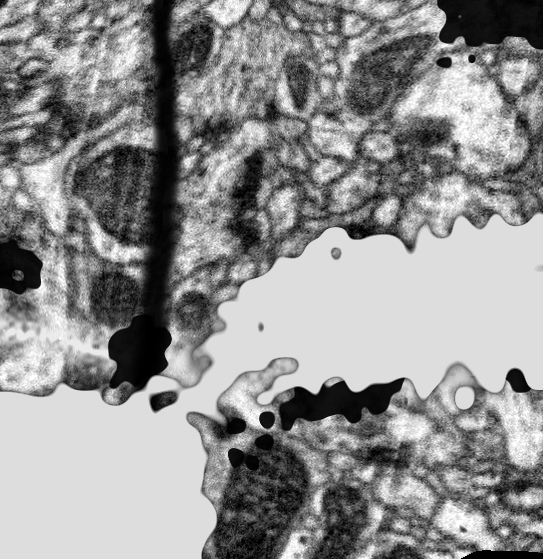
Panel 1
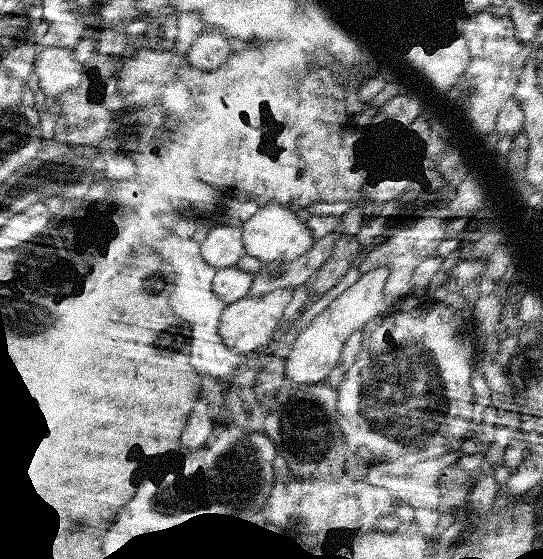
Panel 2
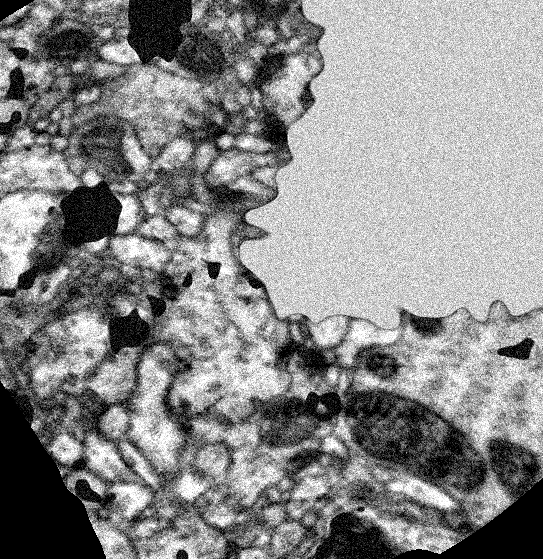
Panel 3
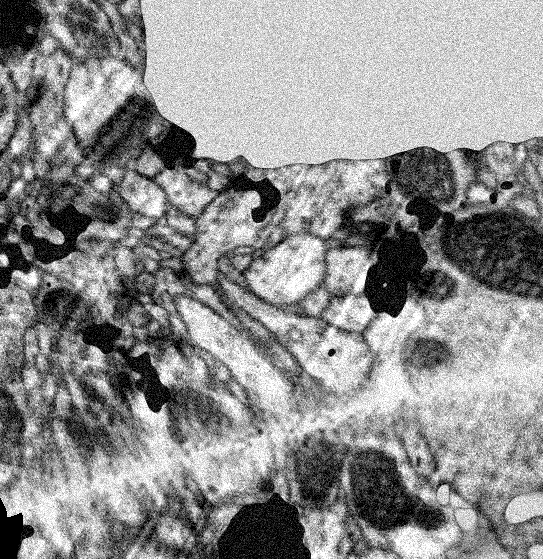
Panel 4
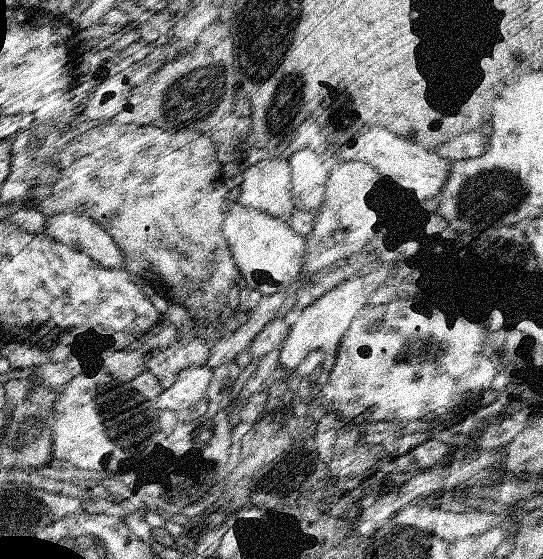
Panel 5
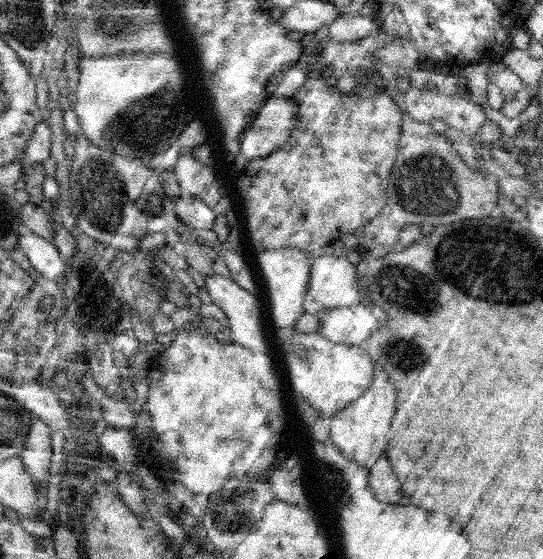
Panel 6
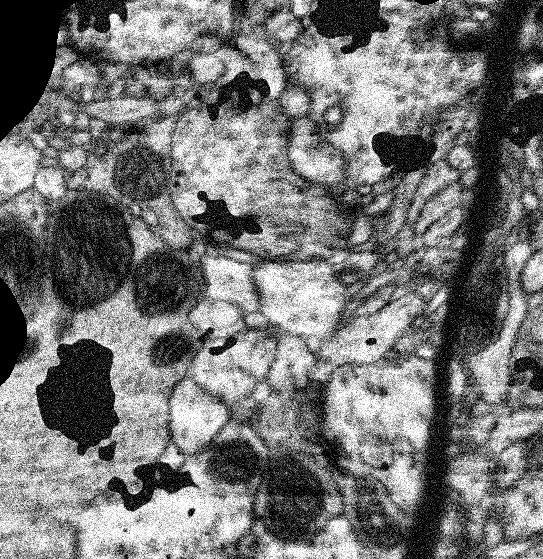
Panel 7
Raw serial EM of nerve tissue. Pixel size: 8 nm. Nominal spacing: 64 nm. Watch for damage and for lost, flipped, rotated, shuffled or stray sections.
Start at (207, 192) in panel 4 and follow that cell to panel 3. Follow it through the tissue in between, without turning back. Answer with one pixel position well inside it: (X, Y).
(129, 250)

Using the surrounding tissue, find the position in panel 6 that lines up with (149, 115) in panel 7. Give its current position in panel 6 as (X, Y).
(430, 116)

